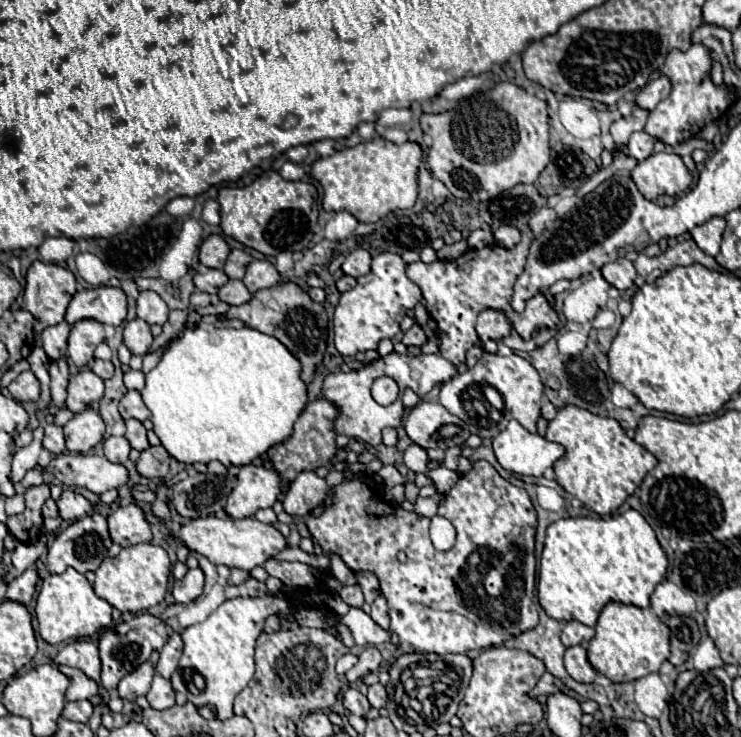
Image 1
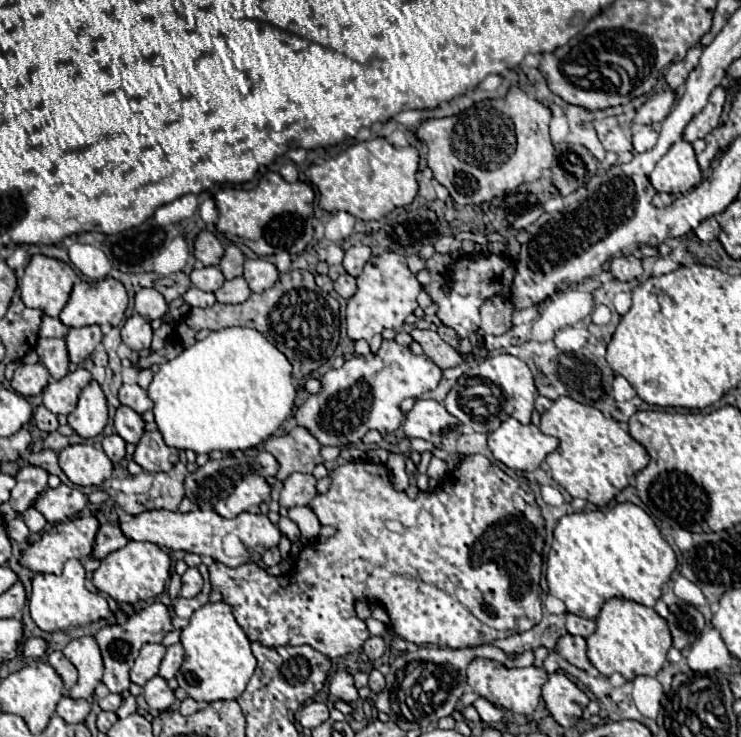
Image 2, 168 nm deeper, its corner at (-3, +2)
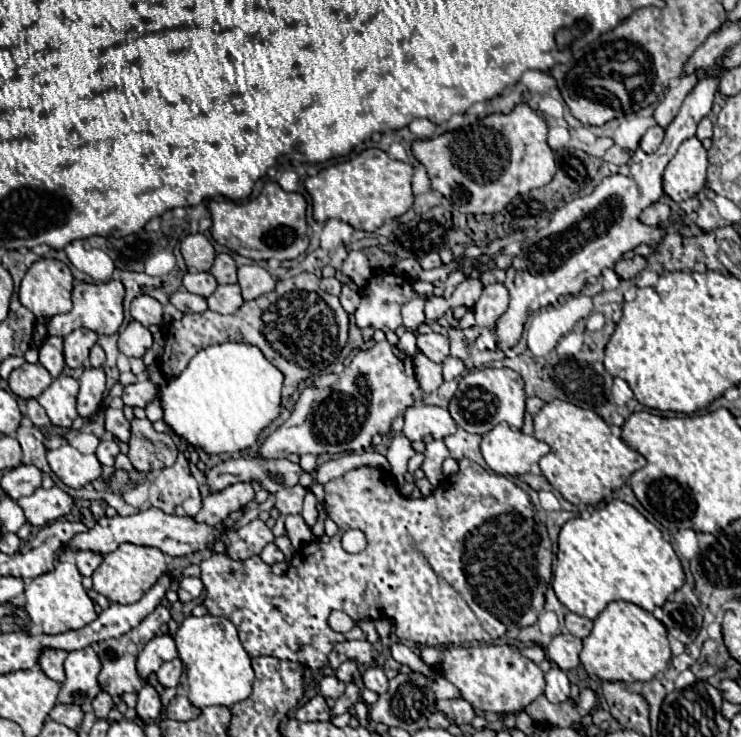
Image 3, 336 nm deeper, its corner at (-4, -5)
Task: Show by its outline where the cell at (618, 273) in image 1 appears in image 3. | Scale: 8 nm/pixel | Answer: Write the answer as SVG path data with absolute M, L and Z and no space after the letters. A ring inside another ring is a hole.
M634 256L632 260L620 260L620 262L614 266L614 270L616 270L616 274L618 274L620 278L628 280L628 278L634 278L636 274L640 274L640 272L644 270L644 266L646 266L646 258Z

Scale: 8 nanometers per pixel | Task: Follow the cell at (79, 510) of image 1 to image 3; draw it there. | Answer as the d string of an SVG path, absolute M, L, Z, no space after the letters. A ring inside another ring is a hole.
M58 486L46 490L46 488L36 488L34 494L18 498L16 504L24 510L26 520L32 526L46 526L70 512L74 506L74 500L62 492Z

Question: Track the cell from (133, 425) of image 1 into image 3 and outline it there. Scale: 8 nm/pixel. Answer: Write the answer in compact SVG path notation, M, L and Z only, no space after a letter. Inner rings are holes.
M106 408L106 412L104 412L104 424L106 424L106 430L110 434L114 434L116 438L120 438L122 442L130 440L130 422L124 418L122 410Z

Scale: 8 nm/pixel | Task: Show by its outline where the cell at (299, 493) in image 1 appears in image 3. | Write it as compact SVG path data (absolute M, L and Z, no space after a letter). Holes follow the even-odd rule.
M300 484L292 486L292 488L284 488L284 490L278 490L276 494L276 508L282 516L288 516L288 514L300 514L302 512L302 500L306 496L306 488L302 488Z

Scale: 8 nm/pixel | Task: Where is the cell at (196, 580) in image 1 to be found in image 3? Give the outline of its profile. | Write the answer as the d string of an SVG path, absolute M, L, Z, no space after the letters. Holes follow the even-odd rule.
M180 578L178 600L180 602L190 602L190 600L198 598L202 590L204 590L204 584L202 584L200 578Z

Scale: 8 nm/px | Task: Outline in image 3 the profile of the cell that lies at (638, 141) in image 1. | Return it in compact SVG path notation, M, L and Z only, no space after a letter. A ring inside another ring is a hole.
M660 126L648 128L646 134L644 134L642 140L640 140L640 148L642 148L644 152L654 152L654 150L658 150L658 146L662 144L662 140L664 140L664 128L660 128Z

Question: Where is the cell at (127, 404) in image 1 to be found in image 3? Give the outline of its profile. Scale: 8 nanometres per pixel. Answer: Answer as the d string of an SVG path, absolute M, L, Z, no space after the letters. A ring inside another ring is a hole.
M142 380L142 382L134 382L134 384L128 384L124 386L124 392L122 392L122 400L126 406L140 406L144 408L154 396L156 396L156 386L150 382L150 380Z

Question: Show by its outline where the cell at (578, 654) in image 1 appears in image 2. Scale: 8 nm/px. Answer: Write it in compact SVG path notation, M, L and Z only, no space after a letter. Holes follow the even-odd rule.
M565 635L557 641L557 651L561 657L565 657L571 665L587 671L591 667L591 661L587 659L587 643L583 637Z

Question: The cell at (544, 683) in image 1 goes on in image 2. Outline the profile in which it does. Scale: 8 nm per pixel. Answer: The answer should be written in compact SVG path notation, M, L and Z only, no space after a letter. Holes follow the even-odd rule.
M475 659L467 667L467 683L473 691L483 695L487 701L495 703L497 707L505 707L515 713L531 715L541 699L541 687L547 683L547 671L543 667L525 667L525 669L509 669L497 661L489 659Z

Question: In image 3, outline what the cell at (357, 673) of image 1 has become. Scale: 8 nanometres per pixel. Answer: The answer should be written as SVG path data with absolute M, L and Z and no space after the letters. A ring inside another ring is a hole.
M348 640L348 642L338 642L332 652L328 654L328 666L332 670L338 668L338 664L346 660L354 660L360 666L368 666L376 660L380 646L370 644L368 640Z

